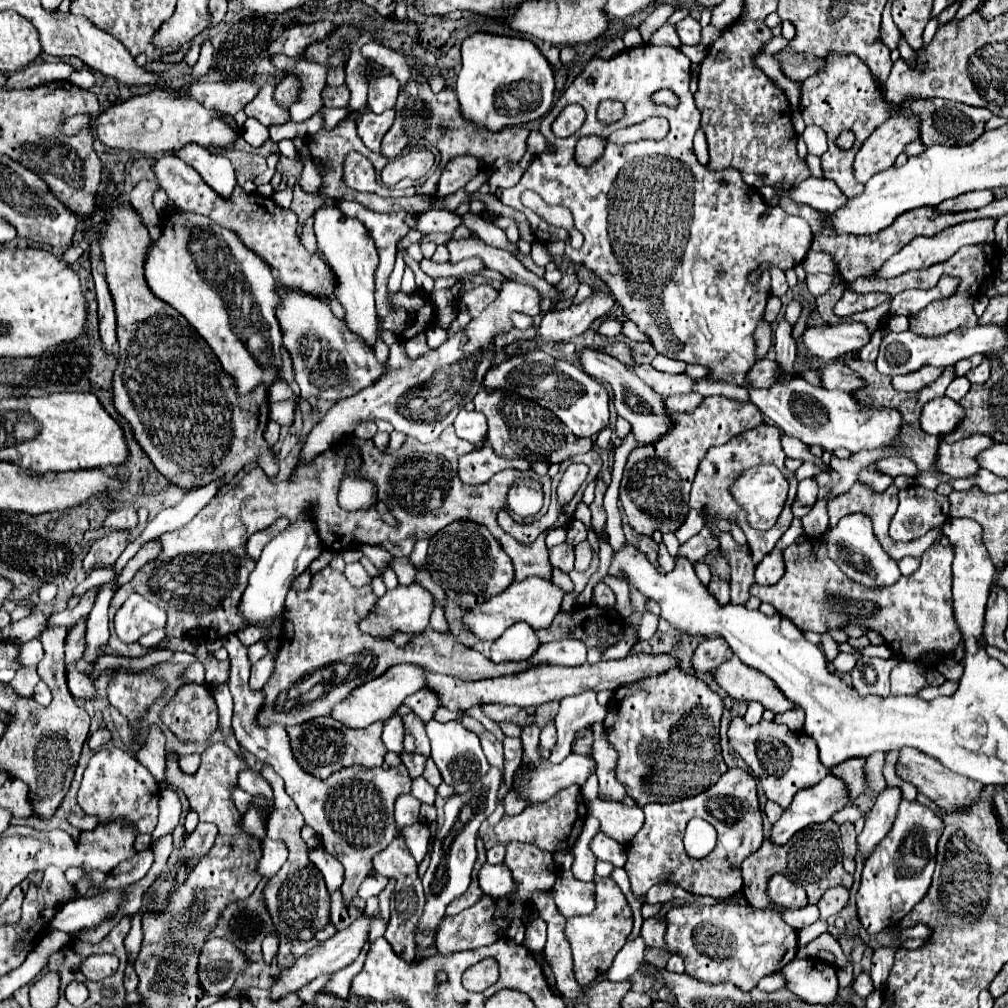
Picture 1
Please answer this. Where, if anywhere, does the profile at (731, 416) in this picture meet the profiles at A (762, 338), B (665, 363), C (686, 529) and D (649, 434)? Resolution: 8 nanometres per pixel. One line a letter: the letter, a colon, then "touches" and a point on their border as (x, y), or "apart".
A: apart
B: apart
C: touches (683, 520)
D: touches (661, 436)

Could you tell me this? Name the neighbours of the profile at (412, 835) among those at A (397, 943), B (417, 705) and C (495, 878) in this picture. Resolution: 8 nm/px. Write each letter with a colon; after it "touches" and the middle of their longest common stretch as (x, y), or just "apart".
A: touches (408, 848)
B: apart
C: apart

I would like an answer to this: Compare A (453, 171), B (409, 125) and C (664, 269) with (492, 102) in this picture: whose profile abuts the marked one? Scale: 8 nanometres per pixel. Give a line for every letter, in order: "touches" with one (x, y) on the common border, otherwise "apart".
A: apart
B: touches (478, 125)
C: touches (550, 107)

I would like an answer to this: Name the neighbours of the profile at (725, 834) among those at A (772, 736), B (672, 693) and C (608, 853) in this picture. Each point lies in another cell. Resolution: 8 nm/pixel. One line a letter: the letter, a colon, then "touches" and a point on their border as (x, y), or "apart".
A: touches (756, 778)
B: touches (688, 797)
C: touches (626, 855)

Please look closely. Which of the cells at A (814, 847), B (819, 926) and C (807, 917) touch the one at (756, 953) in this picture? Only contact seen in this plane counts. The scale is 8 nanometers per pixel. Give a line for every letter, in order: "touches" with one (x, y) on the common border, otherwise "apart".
A: touches (793, 883)
B: touches (797, 938)
C: touches (788, 923)

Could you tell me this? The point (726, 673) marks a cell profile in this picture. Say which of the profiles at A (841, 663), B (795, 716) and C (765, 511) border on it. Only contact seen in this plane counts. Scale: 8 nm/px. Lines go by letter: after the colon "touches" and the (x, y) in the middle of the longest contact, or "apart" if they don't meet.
A: apart
B: touches (785, 711)
C: apart

